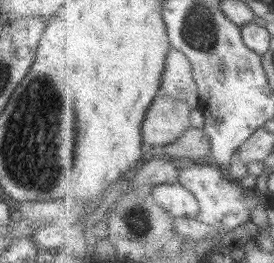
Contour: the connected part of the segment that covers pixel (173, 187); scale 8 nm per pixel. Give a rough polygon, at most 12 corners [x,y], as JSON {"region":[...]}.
{"region":[[181,182],[148,190],[174,217],[197,218],[199,198]]}

